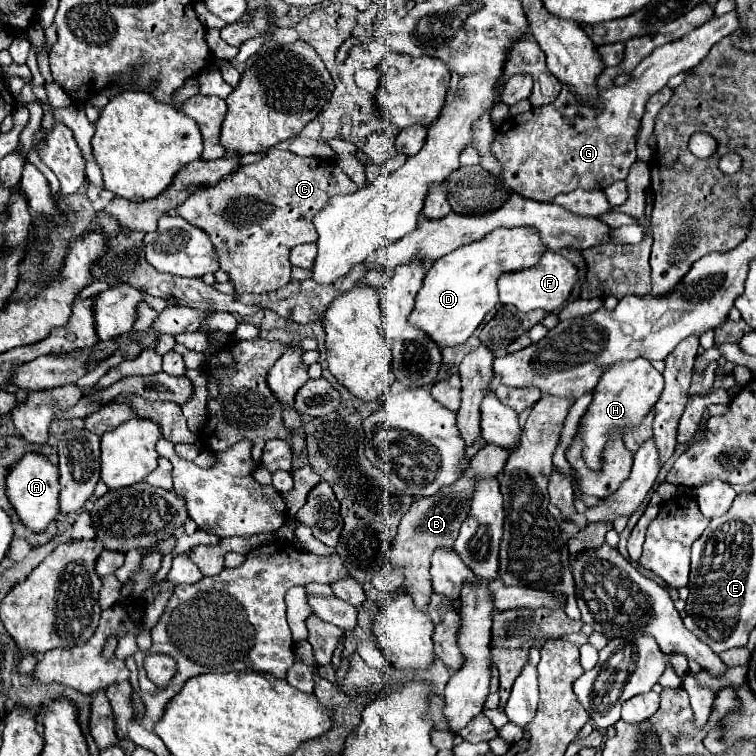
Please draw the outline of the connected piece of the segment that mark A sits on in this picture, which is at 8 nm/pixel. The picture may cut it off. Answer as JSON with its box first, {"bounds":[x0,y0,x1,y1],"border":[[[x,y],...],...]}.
{"bounds":[6,453,60,533],"border":[[[26,453],[6,477],[6,495],[20,521],[26,523],[32,533],[42,533],[60,515],[58,467],[52,465],[44,455]]]}

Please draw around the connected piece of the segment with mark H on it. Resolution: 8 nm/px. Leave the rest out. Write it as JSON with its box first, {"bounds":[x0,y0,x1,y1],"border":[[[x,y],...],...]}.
{"bounds":[578,357,664,469],"border":[[[638,357],[634,361],[620,361],[606,367],[598,385],[592,393],[592,403],[588,405],[584,417],[580,419],[578,437],[582,441],[582,459],[588,469],[602,469],[604,447],[614,433],[626,435],[630,429],[638,427],[642,419],[654,409],[664,389],[662,373],[652,367],[650,361]]]}

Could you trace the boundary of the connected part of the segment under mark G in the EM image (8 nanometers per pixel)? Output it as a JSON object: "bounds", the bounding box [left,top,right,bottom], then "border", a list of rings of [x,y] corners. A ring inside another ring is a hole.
{"bounds":[490,11,738,203],"border":[[[730,11],[722,17],[712,17],[682,39],[656,47],[630,73],[630,81],[626,85],[610,87],[600,93],[600,109],[578,105],[568,87],[562,87],[554,103],[532,107],[526,113],[506,119],[496,129],[496,137],[490,145],[492,155],[502,165],[500,173],[504,185],[526,199],[548,203],[556,195],[570,193],[578,187],[606,189],[614,181],[626,179],[632,163],[636,161],[636,131],[648,97],[666,87],[670,77],[694,69],[708,55],[714,43],[736,33],[738,27],[738,13]]]}

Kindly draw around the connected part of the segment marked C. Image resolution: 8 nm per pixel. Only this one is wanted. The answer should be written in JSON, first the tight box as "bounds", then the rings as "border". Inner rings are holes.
{"bounds":[178,149,358,295],"border":[[[270,149],[266,157],[258,163],[242,165],[240,169],[236,169],[236,173],[228,175],[214,187],[198,189],[194,195],[190,195],[190,199],[186,199],[186,203],[178,207],[178,215],[184,217],[188,223],[194,223],[196,227],[202,227],[210,235],[218,251],[220,269],[224,269],[230,275],[230,281],[238,295],[270,293],[290,283],[290,249],[300,243],[316,241],[318,233],[314,231],[312,219],[318,213],[318,209],[326,205],[326,199],[330,199],[330,195],[354,193],[356,189],[358,185],[352,183],[352,179],[336,165],[336,161],[300,157],[284,149]]]}

